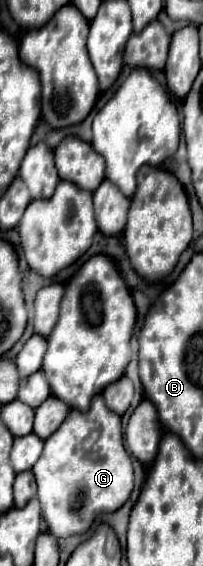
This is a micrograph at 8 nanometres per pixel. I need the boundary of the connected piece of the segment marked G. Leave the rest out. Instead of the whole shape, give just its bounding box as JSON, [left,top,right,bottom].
[33,395,133,537]

